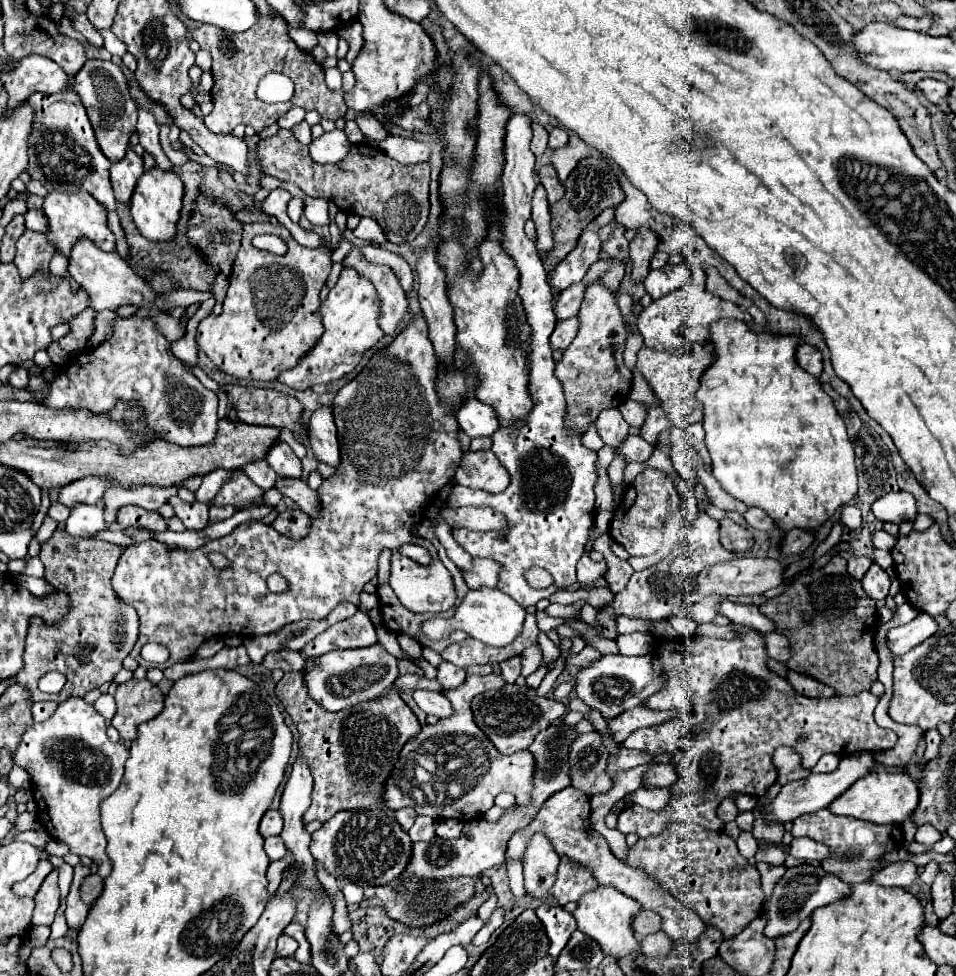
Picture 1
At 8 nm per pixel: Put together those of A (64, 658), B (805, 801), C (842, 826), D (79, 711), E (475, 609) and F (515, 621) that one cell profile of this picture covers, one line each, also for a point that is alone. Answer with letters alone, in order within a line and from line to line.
A
B
C
D
E F

